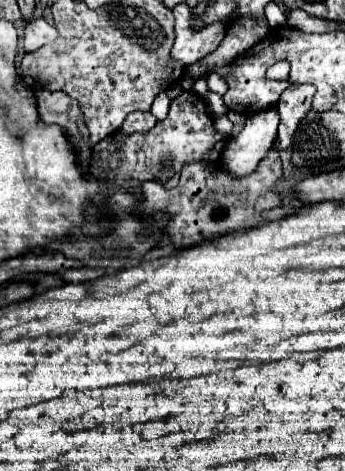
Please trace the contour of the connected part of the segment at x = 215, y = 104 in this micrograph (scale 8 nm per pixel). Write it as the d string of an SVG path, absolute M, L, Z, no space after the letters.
M208 92L208 94L206 94L206 106L208 106L208 110L212 112L212 116L222 116L222 114L228 112L226 104L222 102L222 96L218 96L218 94L214 94L214 92Z

